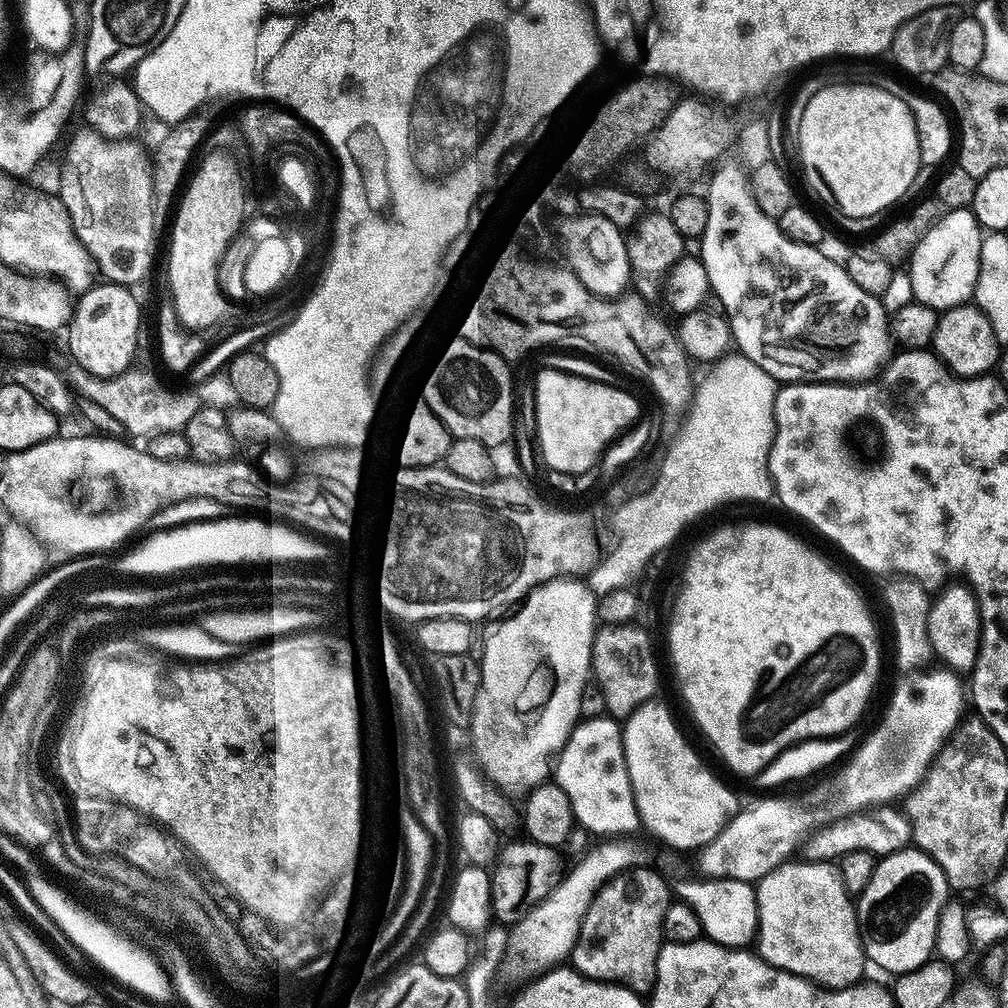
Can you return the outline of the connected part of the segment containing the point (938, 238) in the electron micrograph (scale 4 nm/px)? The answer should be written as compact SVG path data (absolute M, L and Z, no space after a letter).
M971 207L949 210L912 251L906 271L912 283L915 303L937 310L957 308L960 304L969 303L978 282L979 252L983 240L982 229Z

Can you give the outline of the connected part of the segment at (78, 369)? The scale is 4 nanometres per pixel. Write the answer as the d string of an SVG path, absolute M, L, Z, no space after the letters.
M72 362L69 365L68 372L66 371L68 384L81 397L91 397L111 417L116 418L129 437L132 435L149 438L162 435L164 432L179 432L202 406L202 400L194 393L175 392L174 389L167 388L152 372L129 370L120 376L94 379L80 364Z

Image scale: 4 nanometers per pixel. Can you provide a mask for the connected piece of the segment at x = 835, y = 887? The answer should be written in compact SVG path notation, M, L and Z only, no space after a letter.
M785 862L755 885L758 910L758 935L754 941L760 959L773 964L821 988L850 988L861 979L866 965L860 945L860 927L856 921L856 905L846 890L839 871L828 862L796 864Z

